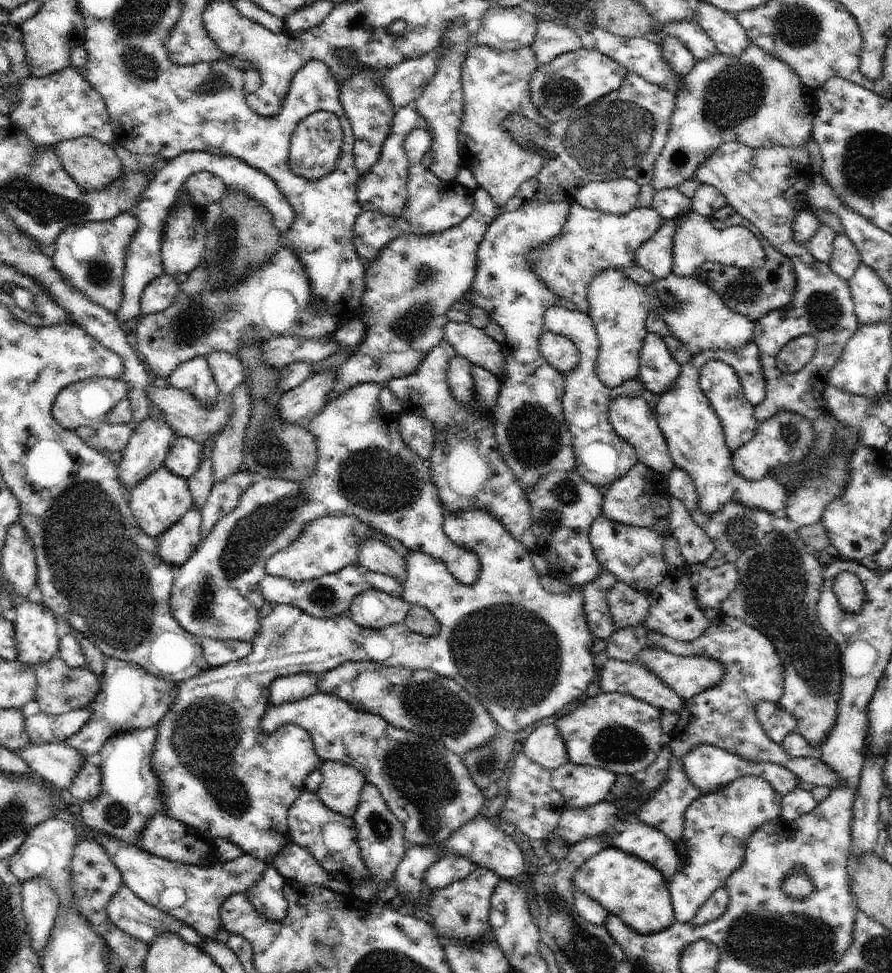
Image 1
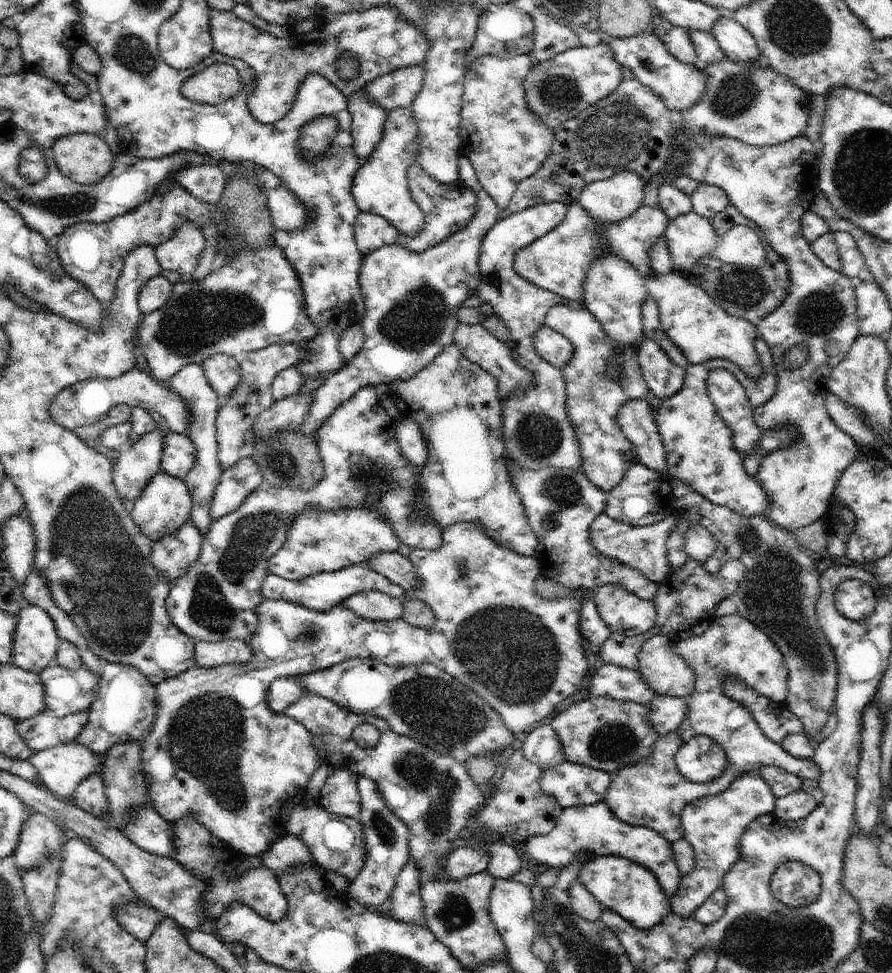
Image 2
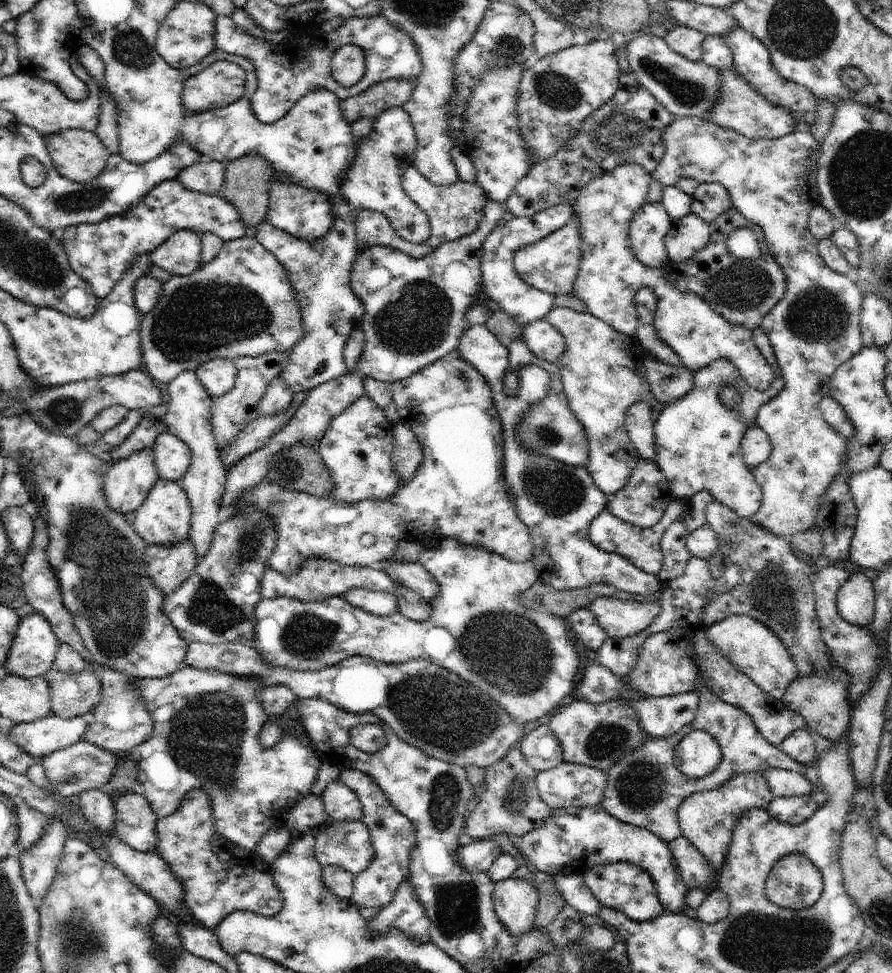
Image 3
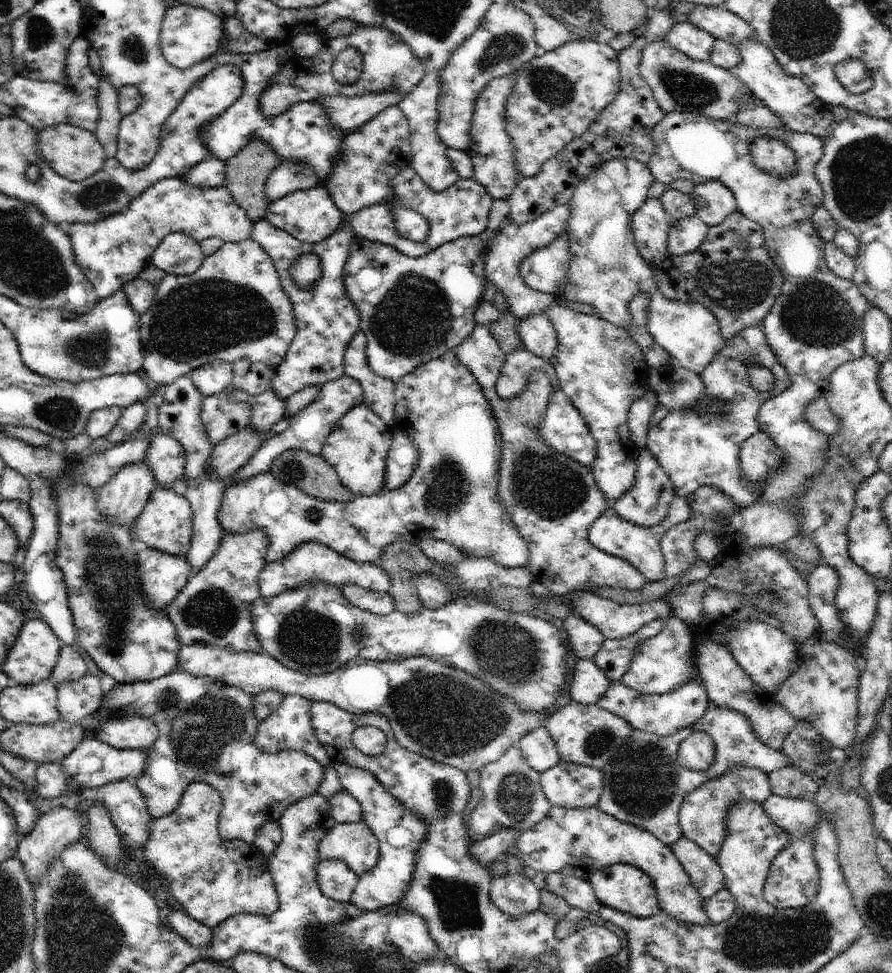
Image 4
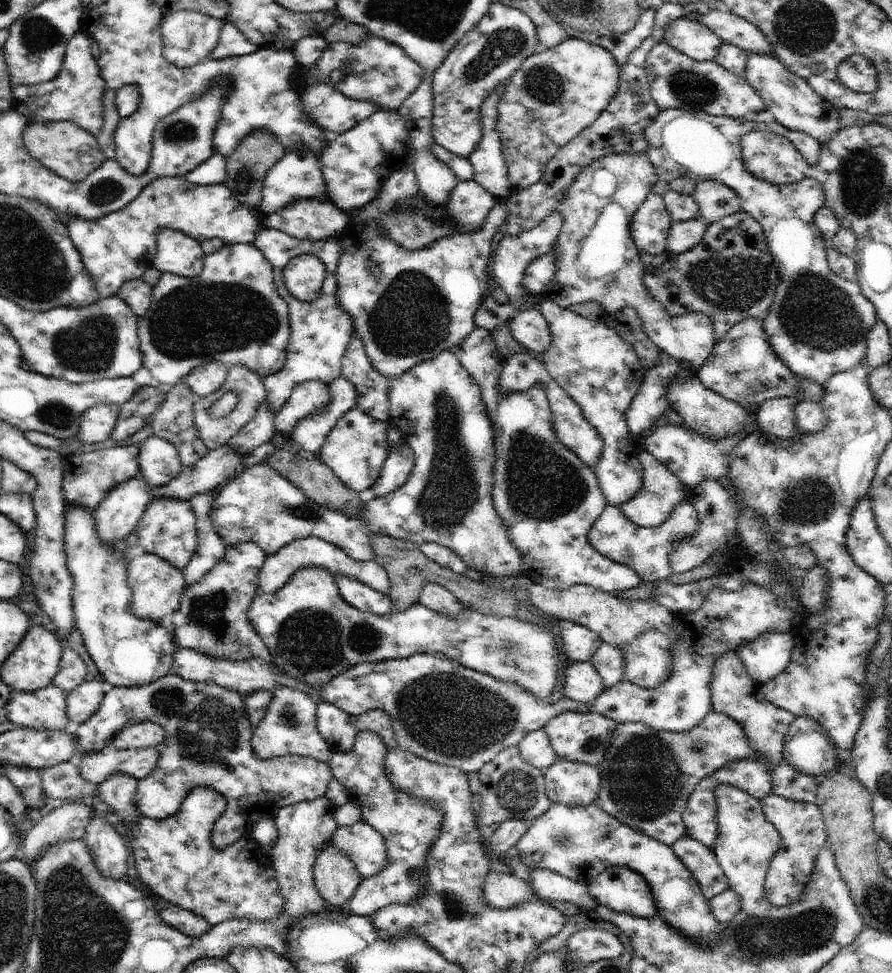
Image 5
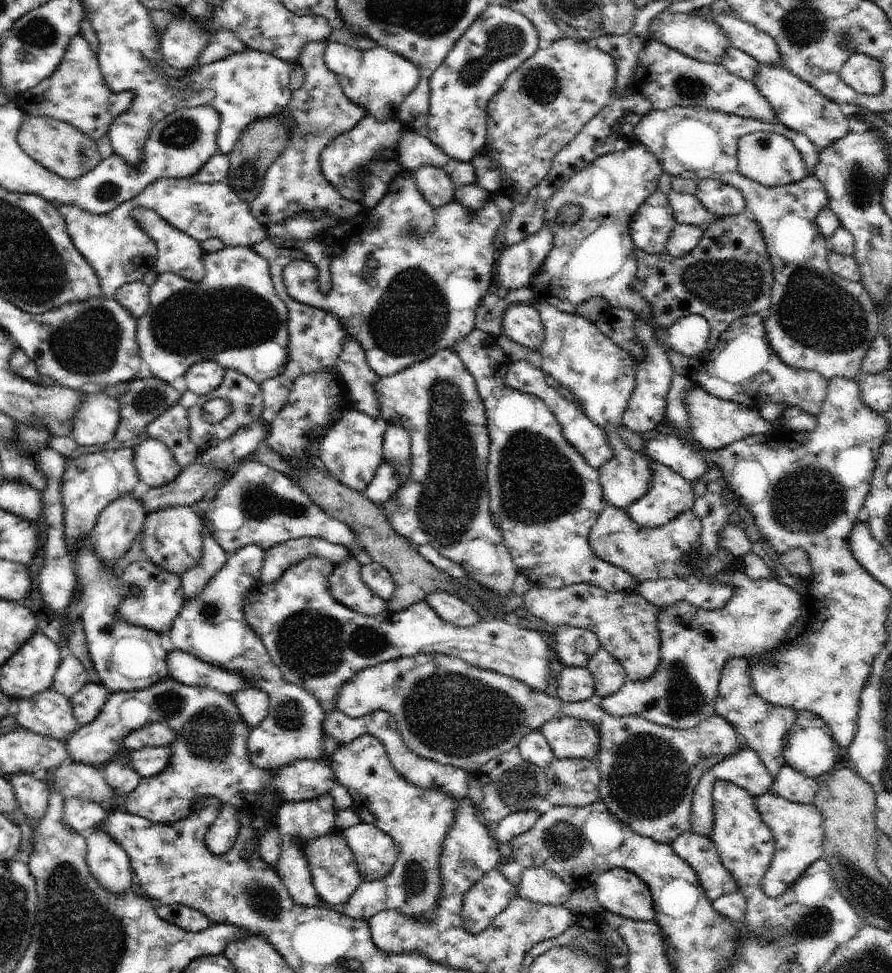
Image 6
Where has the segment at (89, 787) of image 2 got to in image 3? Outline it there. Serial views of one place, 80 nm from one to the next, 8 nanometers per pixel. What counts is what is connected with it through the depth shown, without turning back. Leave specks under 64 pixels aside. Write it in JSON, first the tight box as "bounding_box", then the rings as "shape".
{"bounding_box":[78,788,116,836],"shape":[[[90,788],[78,794],[80,811],[84,814],[84,818],[88,818],[88,822],[98,832],[102,832],[104,836],[115,836],[113,834],[115,828],[116,810],[114,810],[114,802],[107,793],[101,789]]]}

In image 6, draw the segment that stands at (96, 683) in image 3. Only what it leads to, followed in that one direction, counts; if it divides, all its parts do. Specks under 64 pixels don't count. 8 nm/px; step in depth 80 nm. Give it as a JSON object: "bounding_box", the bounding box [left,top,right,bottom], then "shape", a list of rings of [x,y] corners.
{"bounding_box":[70,683,109,726],"shape":[[[86,683],[70,699],[78,724],[84,726],[91,723],[100,714],[109,696],[109,690],[102,683]]]}

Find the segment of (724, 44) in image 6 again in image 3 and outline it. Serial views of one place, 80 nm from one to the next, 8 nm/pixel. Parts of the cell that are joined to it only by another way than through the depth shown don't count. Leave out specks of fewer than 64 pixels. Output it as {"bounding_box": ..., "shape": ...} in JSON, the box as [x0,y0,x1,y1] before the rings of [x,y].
{"bounding_box":[663,25,706,61],"shape":[[[679,25],[668,32],[663,40],[676,54],[688,58],[690,61],[702,61],[702,42],[706,34],[698,30]]]}

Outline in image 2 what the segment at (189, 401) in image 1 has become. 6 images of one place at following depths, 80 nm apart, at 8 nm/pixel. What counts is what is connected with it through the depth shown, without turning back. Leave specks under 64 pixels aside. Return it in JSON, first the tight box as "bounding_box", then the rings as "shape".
{"bounding_box":[50,368,190,434],"shape":[[[138,368],[126,372],[123,376],[116,379],[96,378],[78,382],[73,386],[64,388],[54,398],[54,402],[50,404],[50,418],[59,426],[67,430],[76,430],[76,428],[85,425],[98,424],[102,418],[108,414],[108,410],[120,404],[128,404],[133,408],[140,406],[144,410],[155,410],[166,420],[168,431],[176,434],[186,434],[188,426],[190,426],[190,410],[184,404],[182,396],[178,396],[174,390],[170,388],[162,388],[156,379],[149,374],[140,372]]]}

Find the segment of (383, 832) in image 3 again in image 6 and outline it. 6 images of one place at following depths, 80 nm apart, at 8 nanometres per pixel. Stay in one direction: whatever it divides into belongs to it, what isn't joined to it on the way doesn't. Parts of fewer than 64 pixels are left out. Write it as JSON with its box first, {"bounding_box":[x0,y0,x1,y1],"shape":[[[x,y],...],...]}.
{"bounding_box":[329,735,458,921],"shape":[[[360,735],[352,742],[344,743],[330,757],[329,767],[335,776],[336,784],[343,786],[352,798],[352,806],[360,815],[362,823],[370,823],[392,837],[398,848],[399,857],[392,870],[383,878],[376,881],[364,881],[344,904],[343,914],[357,921],[370,920],[372,916],[382,911],[396,911],[397,913],[432,919],[438,908],[443,882],[441,881],[440,855],[442,843],[447,837],[455,821],[458,801],[448,796],[442,789],[423,789],[408,782],[390,762],[385,746],[372,735]]]}

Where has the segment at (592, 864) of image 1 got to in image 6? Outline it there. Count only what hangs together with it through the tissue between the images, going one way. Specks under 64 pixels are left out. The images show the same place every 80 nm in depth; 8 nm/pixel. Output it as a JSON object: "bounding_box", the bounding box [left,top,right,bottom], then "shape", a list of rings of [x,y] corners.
{"bounding_box":[596,868,654,921],"shape":[[[613,868],[596,878],[597,899],[608,912],[635,921],[654,921],[654,899],[648,885],[623,868]]]}

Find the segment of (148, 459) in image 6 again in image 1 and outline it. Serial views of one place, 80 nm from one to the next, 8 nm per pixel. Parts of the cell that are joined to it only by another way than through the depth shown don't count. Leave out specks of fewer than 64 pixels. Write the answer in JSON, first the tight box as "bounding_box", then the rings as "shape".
{"bounding_box":[164,437,203,479],"shape":[[[176,437],[172,441],[164,466],[176,476],[187,479],[198,470],[203,461],[203,446],[188,437]]]}

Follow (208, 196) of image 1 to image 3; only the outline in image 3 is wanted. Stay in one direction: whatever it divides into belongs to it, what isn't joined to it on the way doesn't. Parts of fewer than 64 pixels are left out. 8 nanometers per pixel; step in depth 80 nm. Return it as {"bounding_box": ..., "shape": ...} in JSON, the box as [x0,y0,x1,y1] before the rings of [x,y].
{"bounding_box":[177,160,226,196],"shape":[[[214,160],[199,162],[182,170],[177,178],[188,190],[214,196],[219,194],[224,186],[226,168],[226,163]]]}

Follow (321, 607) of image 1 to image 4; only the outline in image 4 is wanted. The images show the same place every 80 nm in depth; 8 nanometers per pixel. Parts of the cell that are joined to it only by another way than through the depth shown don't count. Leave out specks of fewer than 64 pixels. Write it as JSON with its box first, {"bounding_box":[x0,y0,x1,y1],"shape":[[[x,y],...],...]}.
{"bounding_box":[259,542,391,597],"shape":[[[305,542],[292,549],[284,558],[266,563],[259,574],[260,597],[275,597],[284,590],[300,585],[306,581],[317,581],[320,579],[329,585],[337,586],[339,589],[345,584],[357,584],[365,589],[382,591],[388,593],[391,578],[388,573],[376,563],[359,563],[350,560],[346,555],[322,544],[321,542]]]}

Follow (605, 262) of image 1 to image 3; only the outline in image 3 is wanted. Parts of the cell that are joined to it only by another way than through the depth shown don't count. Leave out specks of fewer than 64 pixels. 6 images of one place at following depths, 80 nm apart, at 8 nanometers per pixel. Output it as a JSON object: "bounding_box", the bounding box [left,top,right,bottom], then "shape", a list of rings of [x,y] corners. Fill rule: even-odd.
{"bounding_box":[513,203,672,297],"shape":[[[661,203],[645,204],[630,220],[628,244],[638,262],[648,268],[663,268],[668,261],[664,236],[672,226]],[[574,211],[572,217],[560,230],[548,234],[539,242],[522,247],[514,252],[513,268],[526,284],[554,294],[558,297],[572,295],[575,291],[574,284],[582,262],[582,250],[580,249],[580,222],[578,214]]]}

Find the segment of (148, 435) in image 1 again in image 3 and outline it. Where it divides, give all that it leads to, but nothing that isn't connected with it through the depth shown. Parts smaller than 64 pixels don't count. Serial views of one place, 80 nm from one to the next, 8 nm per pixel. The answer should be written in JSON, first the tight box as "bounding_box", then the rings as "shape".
{"bounding_box":[104,446,159,518],"shape":[[[154,446],[144,448],[120,462],[116,462],[112,469],[107,471],[106,482],[104,482],[104,496],[112,511],[118,510],[120,514],[131,518],[135,511],[142,506],[148,492],[158,481],[159,475],[154,464]]]}

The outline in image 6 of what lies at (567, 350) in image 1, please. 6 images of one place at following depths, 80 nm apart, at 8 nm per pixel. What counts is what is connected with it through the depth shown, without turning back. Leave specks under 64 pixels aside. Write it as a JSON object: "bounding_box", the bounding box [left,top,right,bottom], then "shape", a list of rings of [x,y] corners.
{"bounding_box":[502,304,545,350],"shape":[[[534,304],[510,305],[502,319],[503,334],[514,342],[539,350],[545,337],[538,309]]]}

